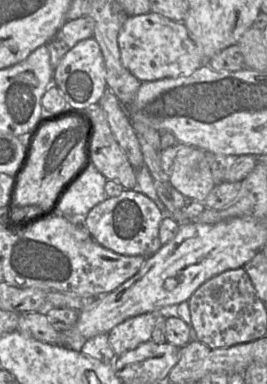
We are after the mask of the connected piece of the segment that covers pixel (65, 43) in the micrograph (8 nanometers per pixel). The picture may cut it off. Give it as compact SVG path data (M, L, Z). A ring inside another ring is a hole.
M81 17L65 22L56 35L47 43L50 64L53 70L64 55L78 42L93 37L94 24L90 18Z

